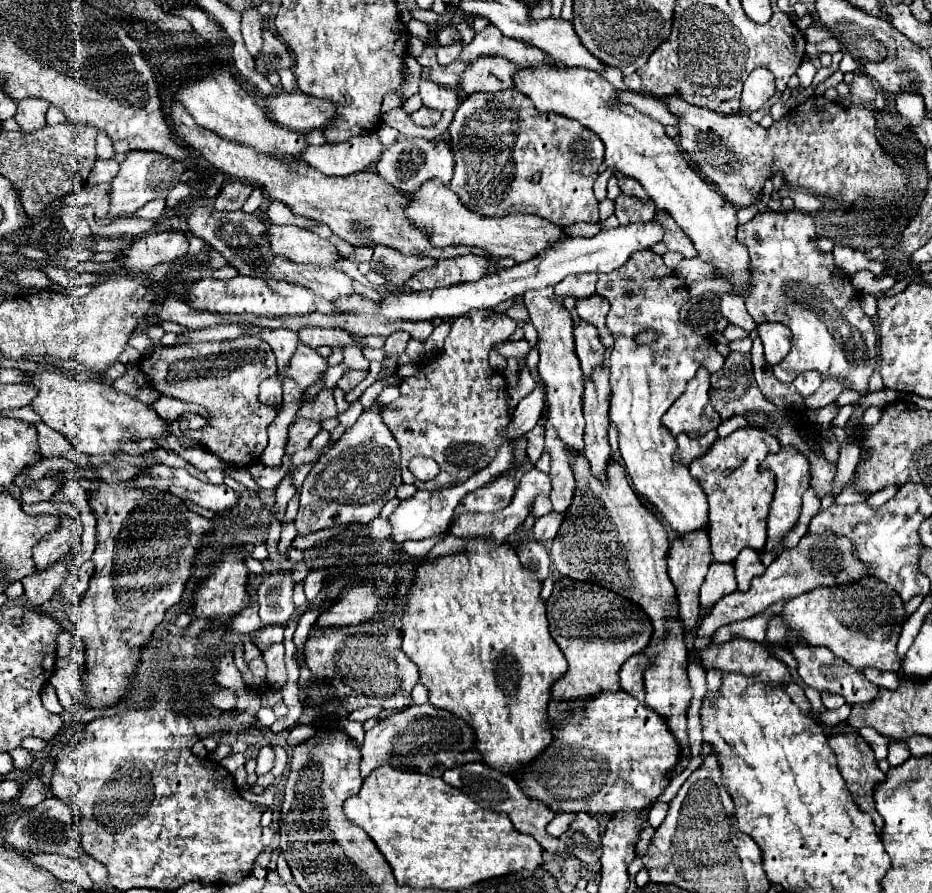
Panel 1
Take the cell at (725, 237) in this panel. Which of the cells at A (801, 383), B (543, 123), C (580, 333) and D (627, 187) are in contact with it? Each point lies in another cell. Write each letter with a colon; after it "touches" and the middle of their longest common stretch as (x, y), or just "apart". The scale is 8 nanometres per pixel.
A: apart
B: touches (567, 117)
C: apart
D: touches (639, 183)

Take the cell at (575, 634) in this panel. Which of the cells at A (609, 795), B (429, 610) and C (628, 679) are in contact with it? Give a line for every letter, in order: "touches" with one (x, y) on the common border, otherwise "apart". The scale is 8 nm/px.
A: touches (603, 692)
B: touches (558, 648)
C: touches (622, 665)

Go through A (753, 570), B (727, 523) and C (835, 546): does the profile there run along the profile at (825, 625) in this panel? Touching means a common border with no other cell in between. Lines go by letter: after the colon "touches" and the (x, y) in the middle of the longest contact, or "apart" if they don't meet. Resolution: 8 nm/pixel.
A: apart
B: apart
C: touches (830, 586)

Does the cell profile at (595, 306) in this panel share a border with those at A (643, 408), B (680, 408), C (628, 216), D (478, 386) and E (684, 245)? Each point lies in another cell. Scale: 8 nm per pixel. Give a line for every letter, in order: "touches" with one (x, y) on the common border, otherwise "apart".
A: touches (606, 317)
B: apart
C: apart
D: apart
E: apart

